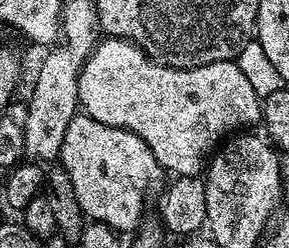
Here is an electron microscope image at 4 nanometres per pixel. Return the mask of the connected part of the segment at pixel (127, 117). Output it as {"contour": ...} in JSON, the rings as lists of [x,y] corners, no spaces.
{"contour":[[[106,37],[102,39],[97,47],[90,52],[90,56],[85,60],[85,64],[81,68],[80,76],[77,79],[77,99],[82,111],[86,115],[95,118],[96,121],[103,122],[104,125],[115,126],[119,129],[127,129],[129,132],[135,133],[136,136],[143,138],[147,142],[148,148],[155,154],[158,165],[162,169],[167,168],[176,177],[200,175],[206,167],[208,158],[218,147],[219,143],[222,143],[228,136],[234,135],[236,132],[248,129],[245,128],[247,126],[253,124],[258,125],[260,123],[261,106],[263,103],[236,61],[222,60],[219,63],[209,63],[207,66],[195,68],[167,67],[165,64],[160,64],[150,59],[136,44],[117,37]]]}

